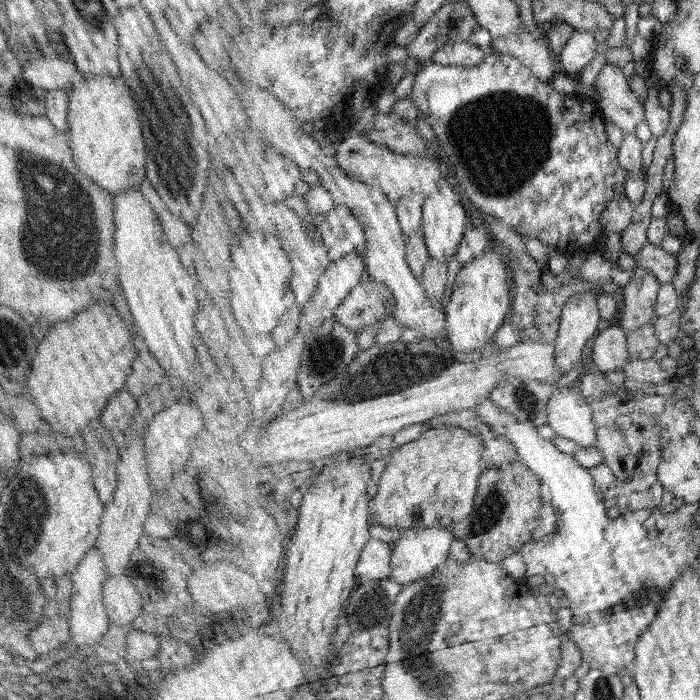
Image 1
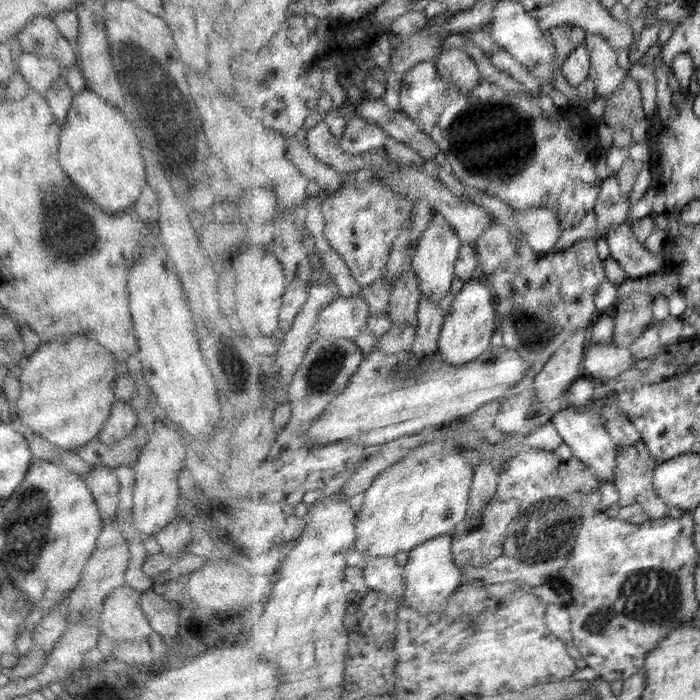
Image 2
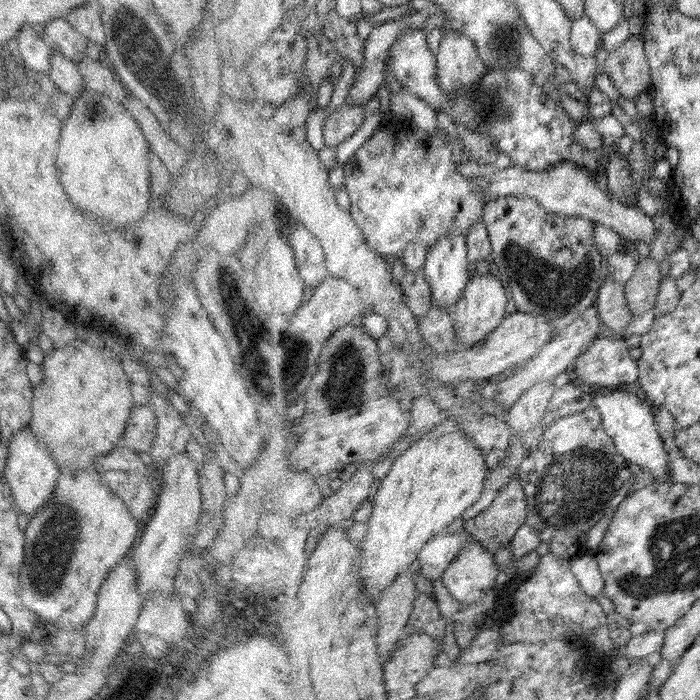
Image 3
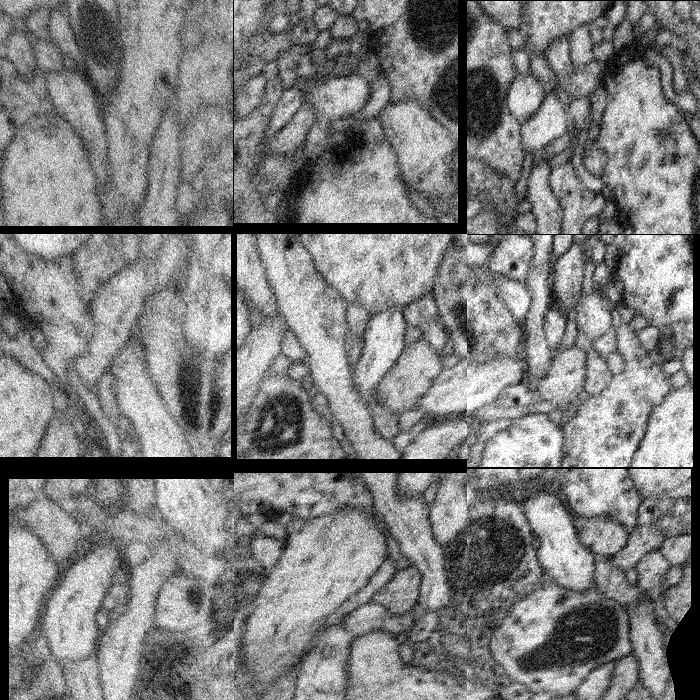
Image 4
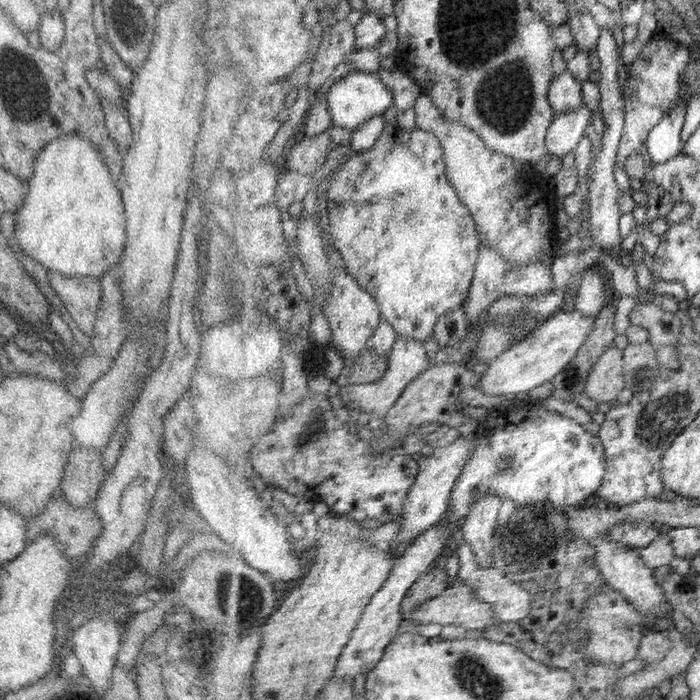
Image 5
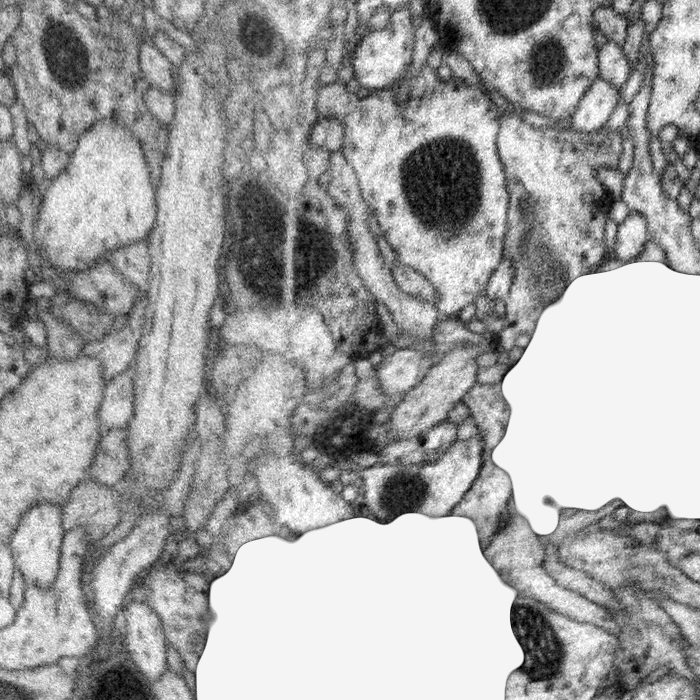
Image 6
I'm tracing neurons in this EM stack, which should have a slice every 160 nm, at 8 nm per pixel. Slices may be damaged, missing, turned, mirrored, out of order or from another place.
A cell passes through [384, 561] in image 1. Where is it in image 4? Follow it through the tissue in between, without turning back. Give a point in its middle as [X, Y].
[372, 617]

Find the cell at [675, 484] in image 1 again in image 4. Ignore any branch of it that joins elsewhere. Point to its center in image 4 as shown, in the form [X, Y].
[605, 536]

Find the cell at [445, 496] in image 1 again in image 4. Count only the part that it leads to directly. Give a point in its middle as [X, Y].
[325, 562]

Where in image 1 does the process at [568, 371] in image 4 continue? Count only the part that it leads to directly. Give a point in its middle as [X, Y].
[642, 294]

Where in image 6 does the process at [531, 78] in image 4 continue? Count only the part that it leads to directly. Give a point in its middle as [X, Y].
[614, 66]

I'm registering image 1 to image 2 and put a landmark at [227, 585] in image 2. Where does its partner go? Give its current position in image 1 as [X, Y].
[227, 585]

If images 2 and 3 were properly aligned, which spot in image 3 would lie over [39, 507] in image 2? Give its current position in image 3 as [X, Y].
[68, 495]

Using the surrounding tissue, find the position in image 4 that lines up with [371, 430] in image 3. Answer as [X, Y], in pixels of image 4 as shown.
[295, 477]

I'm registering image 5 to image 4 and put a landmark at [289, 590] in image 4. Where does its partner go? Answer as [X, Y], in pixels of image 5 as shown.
[325, 576]

